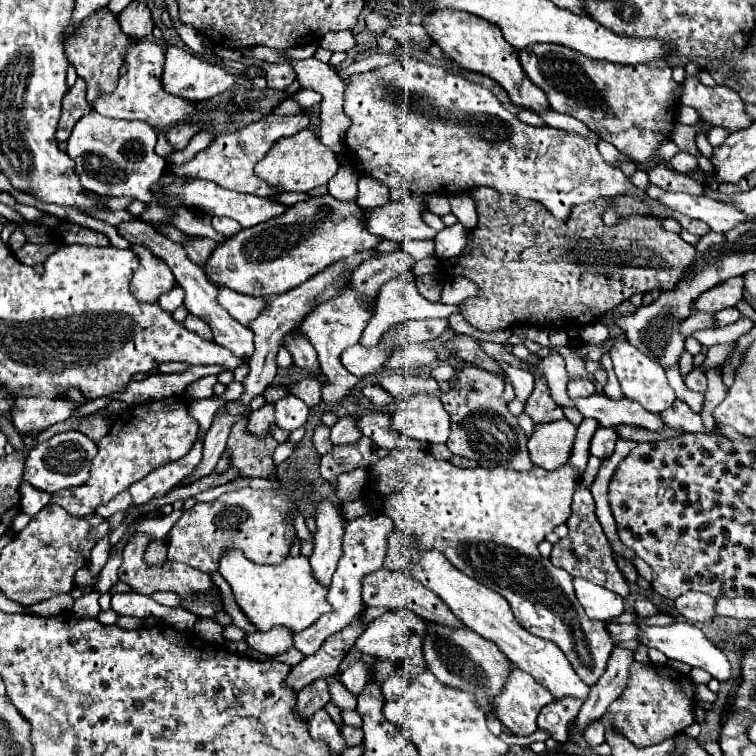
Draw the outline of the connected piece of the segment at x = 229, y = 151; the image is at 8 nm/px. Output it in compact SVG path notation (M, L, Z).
M303 110L299 114L291 114L291 116L277 116L277 114L267 114L263 116L259 122L253 122L249 126L245 126L239 132L233 134L221 134L219 138L213 140L213 144L205 150L201 150L191 162L183 164L183 166L169 166L165 172L165 178L171 178L171 174L181 174L181 176L195 176L195 178L205 178L205 180L213 180L219 186L227 188L227 190L241 190L253 196L273 196L279 190L271 188L267 182L259 180L253 172L253 166L271 150L271 146L285 136L293 136L297 132L301 132L303 128L309 126L309 114Z

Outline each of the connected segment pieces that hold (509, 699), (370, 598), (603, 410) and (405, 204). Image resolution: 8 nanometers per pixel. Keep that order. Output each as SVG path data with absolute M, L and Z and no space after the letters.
M511 666L511 674L507 676L501 692L491 700L491 706L495 710L495 716L517 736L531 736L537 730L537 716L543 706L553 702L547 688L543 688L537 680L533 680L529 674L519 670L517 666Z
M381 568L373 574L369 574L363 580L363 602L367 606L383 606L383 608L391 608L391 610L413 610L423 620L439 622L439 624L447 624L447 626L463 624L455 614L451 614L451 610L437 598L435 592L425 588L419 580L415 580L407 572L389 572L389 570Z
M593 394L587 398L577 398L575 406L585 418L599 420L601 426L615 428L619 424L629 424L629 426L647 428L651 432L663 428L663 420L659 414L651 414L651 412L643 410L643 406L639 406L637 402L631 402L627 398L615 402L603 394Z
M417 194L371 208L367 210L367 230L397 244L407 244L409 240L433 240L437 232L423 222L421 208L423 196Z

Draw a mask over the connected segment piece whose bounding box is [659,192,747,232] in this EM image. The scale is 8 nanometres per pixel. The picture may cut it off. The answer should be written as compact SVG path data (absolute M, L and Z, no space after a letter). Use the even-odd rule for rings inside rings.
M663 192L659 202L671 210L679 210L681 214L685 214L689 218L703 220L715 232L727 232L733 226L747 220L733 206L711 200L707 196L693 196L693 194L685 194L685 192Z

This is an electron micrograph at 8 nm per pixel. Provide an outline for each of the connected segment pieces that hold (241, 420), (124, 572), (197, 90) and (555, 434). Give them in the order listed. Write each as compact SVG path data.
M237 416L231 426L227 440L227 454L231 468L239 470L241 476L267 478L273 470L273 452L277 448L277 440L273 436L257 436L247 432L247 416Z
M137 534L133 540L129 540L123 548L123 564L119 568L119 580L129 584L133 588L133 592L137 594L151 594L155 590L173 590L177 592L181 598L187 598L189 594L193 592L205 592L205 590L211 590L213 584L211 584L211 578L187 564L177 564L177 562L167 562L165 566L161 568L149 568L145 562L143 562L143 552L147 548L151 540L145 536L145 534Z
M171 46L167 48L165 56L165 72L163 72L163 88L169 94L179 94L181 98L193 98L193 100L209 100L217 94L223 94L231 90L237 84L237 76L229 74L219 64L213 64L201 56L193 56L183 48Z
M569 420L535 426L535 432L527 442L531 462L545 470L563 466L571 454L576 432L577 428Z

